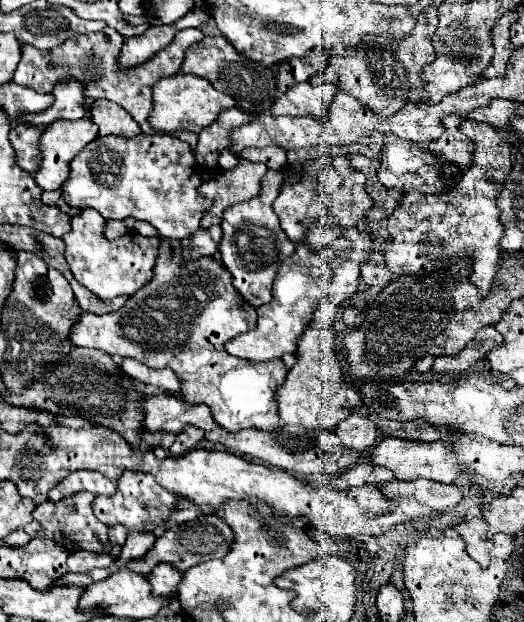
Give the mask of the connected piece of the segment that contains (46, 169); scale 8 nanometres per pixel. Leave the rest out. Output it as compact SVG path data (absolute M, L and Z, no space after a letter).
M55 120L53 124L49 124L41 138L39 138L39 152L41 152L41 164L35 170L33 178L35 182L43 188L43 190L59 190L63 180L69 174L69 162L97 136L97 126L89 120Z

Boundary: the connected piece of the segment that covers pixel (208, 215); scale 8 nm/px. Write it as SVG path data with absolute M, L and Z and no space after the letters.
M239 158L239 164L233 170L223 170L211 180L199 186L199 194L209 198L213 204L205 212L201 220L201 228L211 228L213 224L221 224L225 208L255 198L261 188L261 180L267 174L267 166L261 162L251 162Z

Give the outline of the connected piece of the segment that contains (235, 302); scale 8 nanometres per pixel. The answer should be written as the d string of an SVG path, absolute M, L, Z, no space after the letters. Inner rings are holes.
M161 240L155 278L137 290L117 312L103 316L81 312L75 328L71 328L71 344L77 348L97 348L111 356L135 358L149 368L169 366L183 378L183 400L189 404L207 404L215 422L227 432L245 428L277 430L275 390L285 382L289 372L283 358L269 362L239 360L225 348L227 340L257 324L256 309L233 288L233 278L221 262L199 258L183 264L179 254L179 240Z

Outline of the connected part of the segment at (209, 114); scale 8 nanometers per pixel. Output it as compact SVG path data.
M177 72L175 76L163 78L153 88L153 108L149 112L149 126L159 132L175 134L179 130L189 130L199 134L205 126L209 126L217 114L225 108L233 108L235 100L219 90L215 90L209 80L203 80L199 76Z

